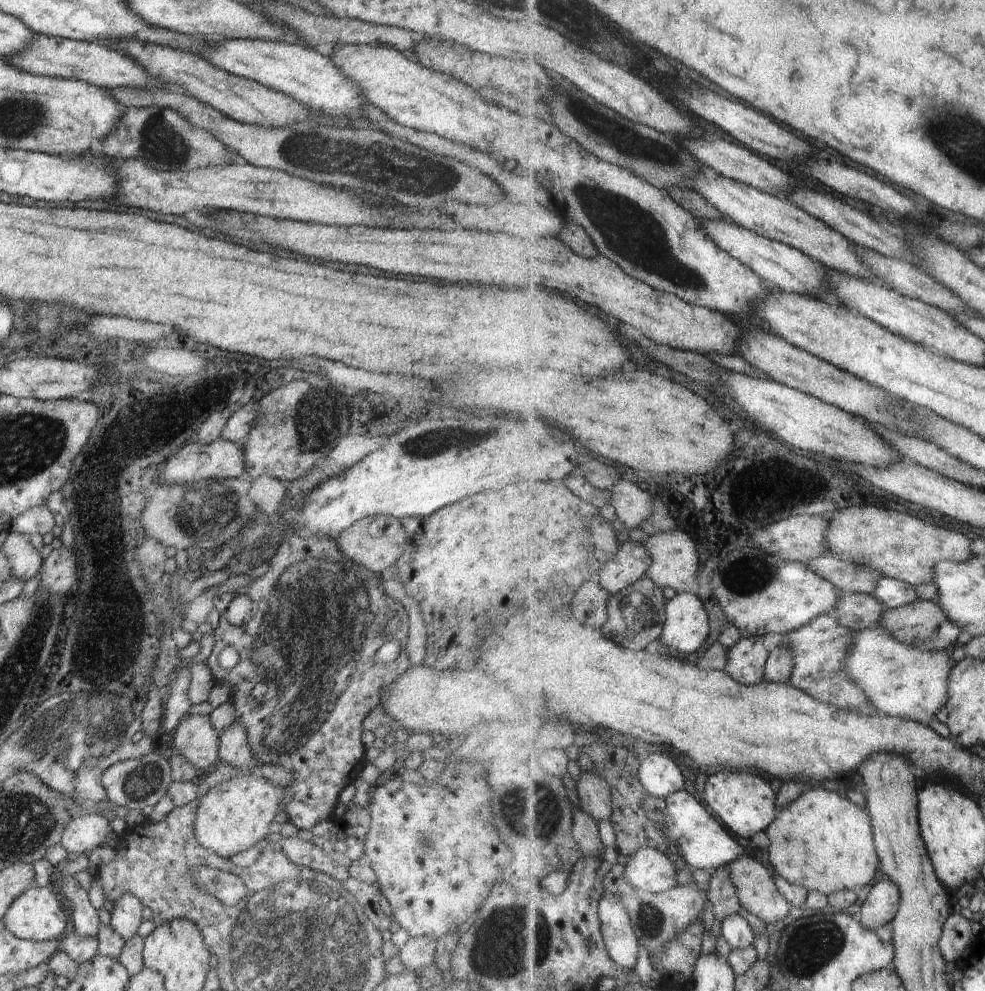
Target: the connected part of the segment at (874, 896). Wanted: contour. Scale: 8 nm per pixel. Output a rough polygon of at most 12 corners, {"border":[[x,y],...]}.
{"border":[[886,878],[860,911],[864,928],[878,930],[902,908],[900,886]]}

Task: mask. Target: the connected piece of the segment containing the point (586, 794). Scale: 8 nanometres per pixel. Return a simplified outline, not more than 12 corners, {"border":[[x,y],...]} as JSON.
{"border":[[587,772],[577,782],[580,805],[596,820],[611,820],[611,784]]}

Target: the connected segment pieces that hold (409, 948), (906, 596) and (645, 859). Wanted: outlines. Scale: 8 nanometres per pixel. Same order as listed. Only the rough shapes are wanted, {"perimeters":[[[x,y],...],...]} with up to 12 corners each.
{"perimeters":[[[410,937],[397,954],[408,970],[434,965],[438,939]],[[892,577],[875,596],[894,610],[920,600],[917,585]],[[658,848],[630,857],[626,880],[656,894],[678,886],[680,868]]]}

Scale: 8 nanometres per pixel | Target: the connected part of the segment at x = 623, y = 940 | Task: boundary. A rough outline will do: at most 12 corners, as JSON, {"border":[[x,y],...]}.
{"border":[[618,896],[600,904],[614,962],[636,972],[640,940]]}

